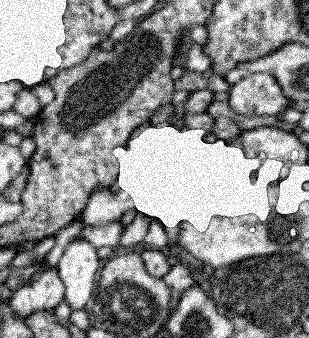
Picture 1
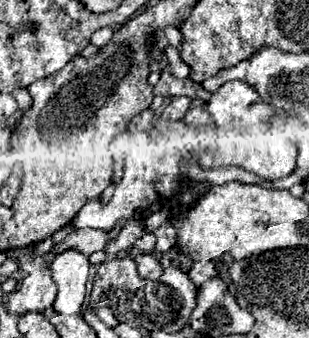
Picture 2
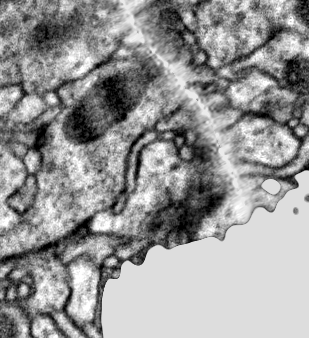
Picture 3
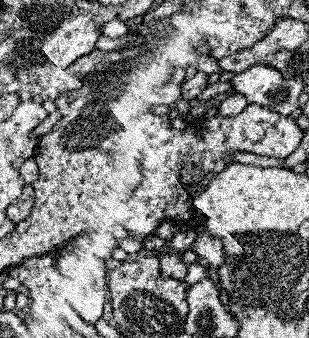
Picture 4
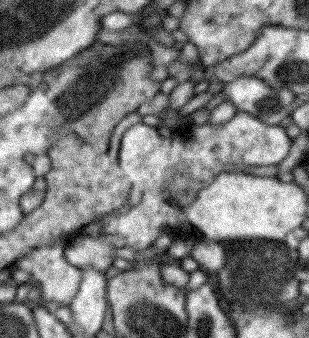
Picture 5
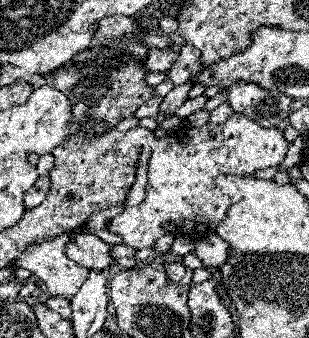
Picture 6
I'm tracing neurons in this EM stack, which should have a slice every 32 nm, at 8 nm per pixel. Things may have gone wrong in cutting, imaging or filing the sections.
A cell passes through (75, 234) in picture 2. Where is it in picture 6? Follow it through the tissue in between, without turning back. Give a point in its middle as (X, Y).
(85, 250)

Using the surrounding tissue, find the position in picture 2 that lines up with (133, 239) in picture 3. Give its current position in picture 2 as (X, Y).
(120, 235)

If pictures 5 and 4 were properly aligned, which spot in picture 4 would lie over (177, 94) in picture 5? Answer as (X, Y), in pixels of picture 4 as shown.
(188, 85)

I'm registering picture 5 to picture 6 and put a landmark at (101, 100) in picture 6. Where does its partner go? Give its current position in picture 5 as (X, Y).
(104, 98)

